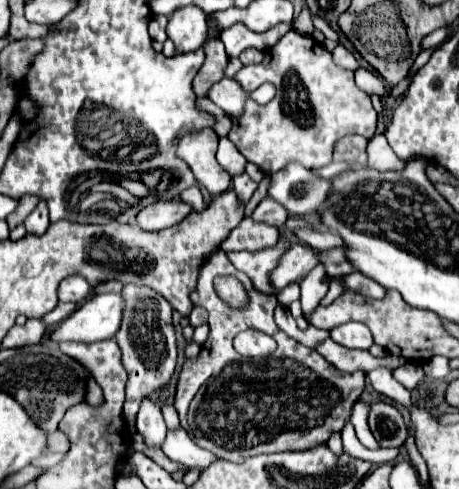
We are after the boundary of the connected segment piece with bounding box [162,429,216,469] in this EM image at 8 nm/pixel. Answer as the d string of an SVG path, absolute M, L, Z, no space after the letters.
M178 429L176 433L168 431L166 441L164 441L164 445L162 445L162 451L164 451L164 455L166 455L168 459L172 459L172 461L176 461L176 463L182 463L182 465L186 465L186 467L196 467L196 465L198 465L198 467L204 469L204 467L210 465L210 461L216 459L210 451L198 447L198 445L188 437L188 433L186 433L184 429Z

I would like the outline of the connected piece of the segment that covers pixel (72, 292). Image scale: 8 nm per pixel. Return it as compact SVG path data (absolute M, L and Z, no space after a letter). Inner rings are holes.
M70 275L62 281L60 285L60 301L72 301L72 303L80 303L84 301L88 295L92 293L92 285L88 283L88 279L84 279L82 275Z

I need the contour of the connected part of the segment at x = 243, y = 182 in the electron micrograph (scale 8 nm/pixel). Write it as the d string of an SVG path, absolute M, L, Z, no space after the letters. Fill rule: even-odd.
M242 173L242 175L236 175L234 179L232 179L232 189L238 193L238 197L242 199L242 201L246 201L248 203L248 199L252 197L252 193L256 191L256 183L246 175L246 173Z

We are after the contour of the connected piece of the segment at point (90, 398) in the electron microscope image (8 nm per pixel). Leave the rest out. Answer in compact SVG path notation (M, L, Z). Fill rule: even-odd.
M93 378L88 379L86 401L92 406L100 405L104 401L102 389Z

